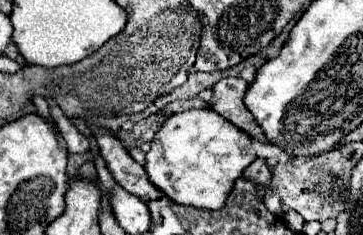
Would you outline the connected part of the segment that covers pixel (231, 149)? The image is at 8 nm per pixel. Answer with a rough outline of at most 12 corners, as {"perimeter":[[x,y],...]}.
{"perimeter":[[211,108],[173,114],[145,172],[175,204],[221,210],[257,158]]}

